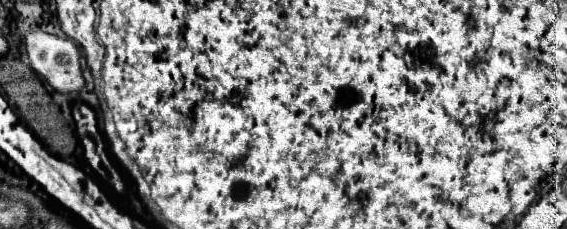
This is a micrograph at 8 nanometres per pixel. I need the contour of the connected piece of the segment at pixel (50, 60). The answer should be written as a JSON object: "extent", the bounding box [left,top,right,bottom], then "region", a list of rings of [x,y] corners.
{"extent":[24,31,84,95],"region":[[[28,31],[24,35],[26,53],[30,59],[32,69],[46,79],[58,93],[62,95],[78,95],[84,87],[84,75],[80,71],[80,51],[70,39],[60,39],[56,35],[44,33],[44,31]]]}

